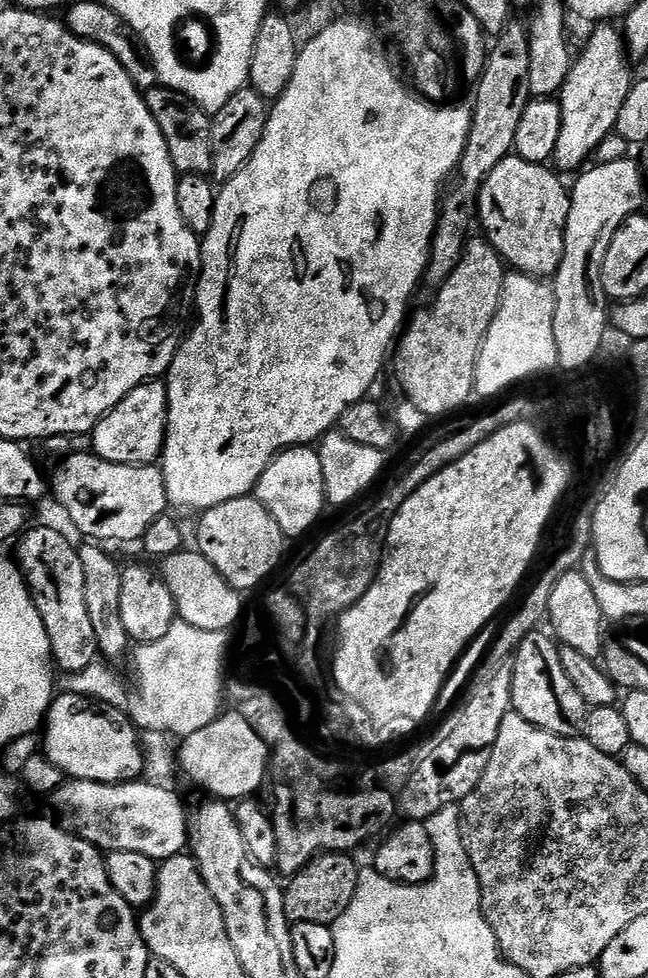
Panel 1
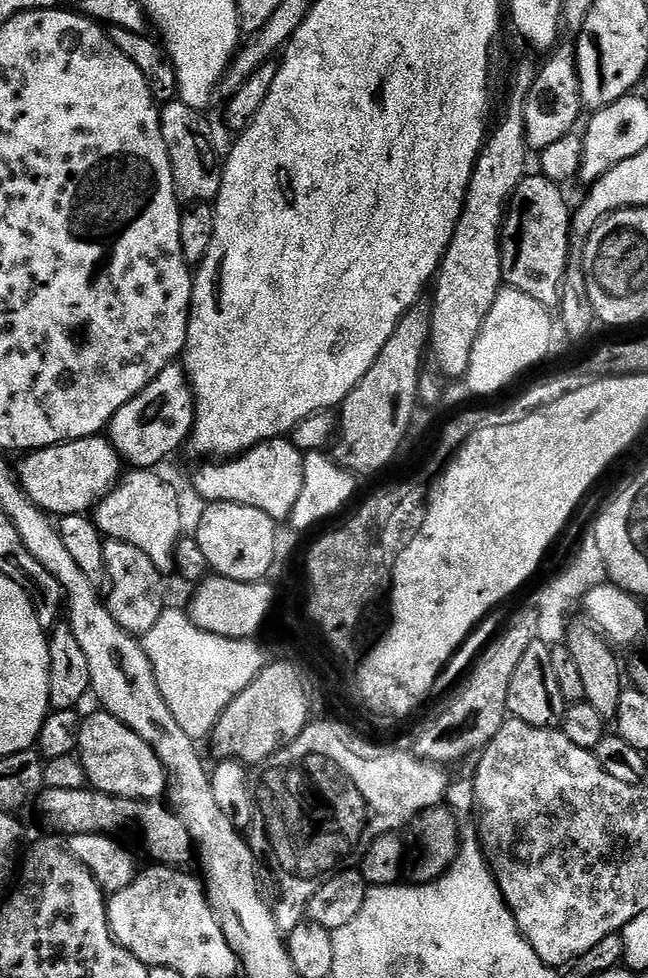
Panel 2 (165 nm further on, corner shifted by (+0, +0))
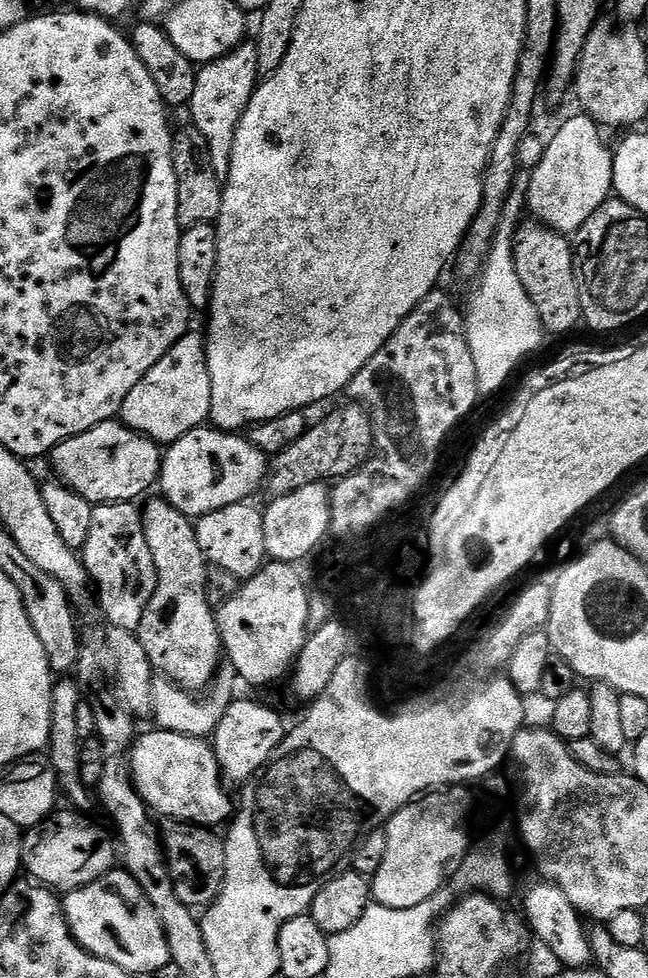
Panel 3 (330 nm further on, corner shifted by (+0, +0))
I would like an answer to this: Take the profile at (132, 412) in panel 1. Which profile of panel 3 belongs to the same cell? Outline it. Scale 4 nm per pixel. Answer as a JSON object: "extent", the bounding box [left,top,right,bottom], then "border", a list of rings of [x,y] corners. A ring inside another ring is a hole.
{"extent":[119,330,212,446],"border":[[[190,330],[144,375],[142,382],[126,394],[119,419],[142,436],[148,436],[161,446],[181,440],[201,427],[212,414],[212,383],[208,369],[208,345],[205,337]]]}

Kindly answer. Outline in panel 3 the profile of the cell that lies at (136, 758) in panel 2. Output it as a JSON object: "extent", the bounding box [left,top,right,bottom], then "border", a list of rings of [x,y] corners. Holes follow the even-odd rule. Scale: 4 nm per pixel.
{"extent":[132,730,234,830],"border":[[[153,730],[139,737],[132,751],[132,773],[136,792],[144,799],[153,813],[161,812],[172,822],[191,822],[209,830],[215,829],[215,824],[227,825],[234,815],[234,800],[228,797],[224,789],[225,777],[222,775],[220,762],[216,757],[215,747],[207,739],[190,737],[186,734]]]}

